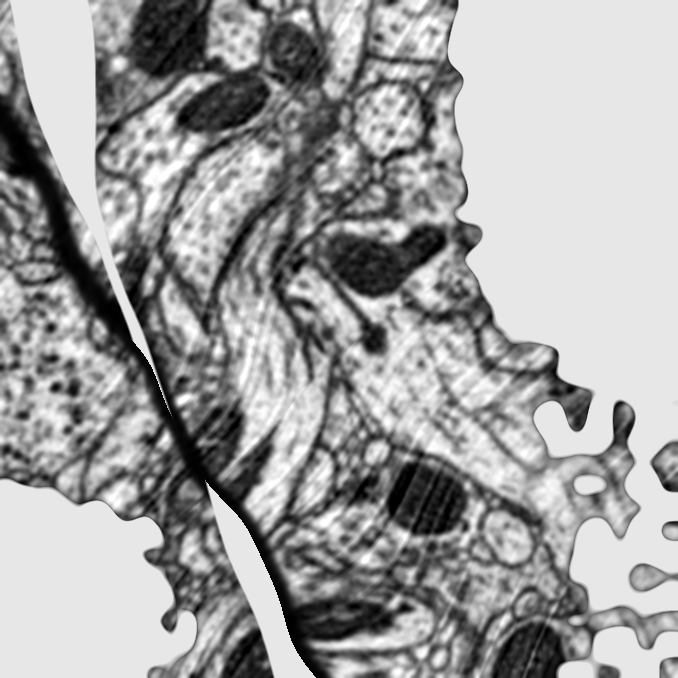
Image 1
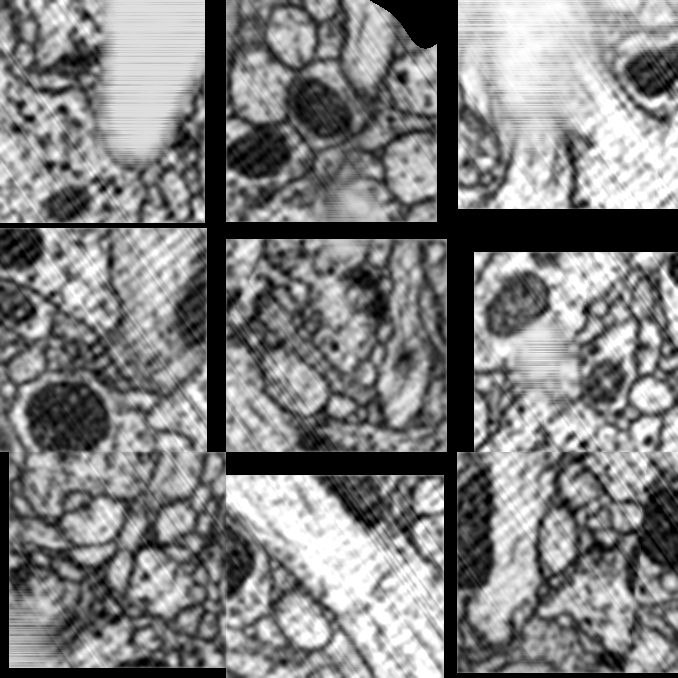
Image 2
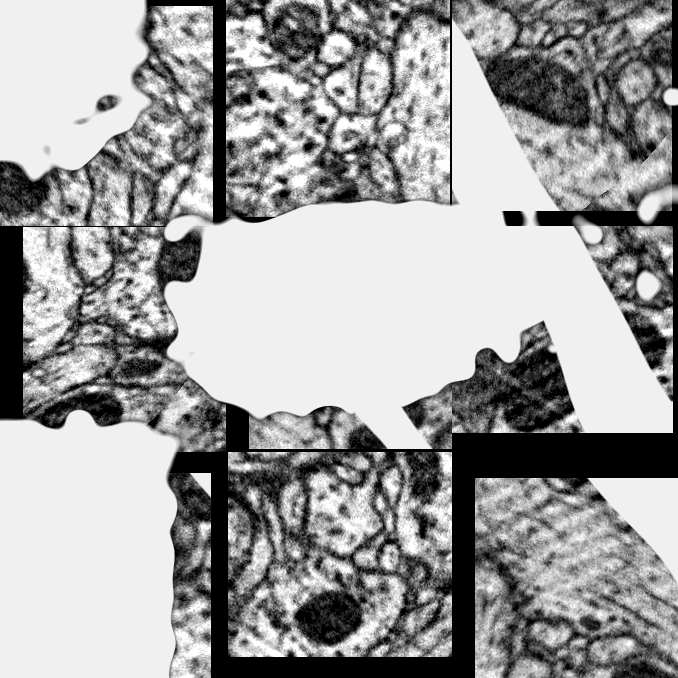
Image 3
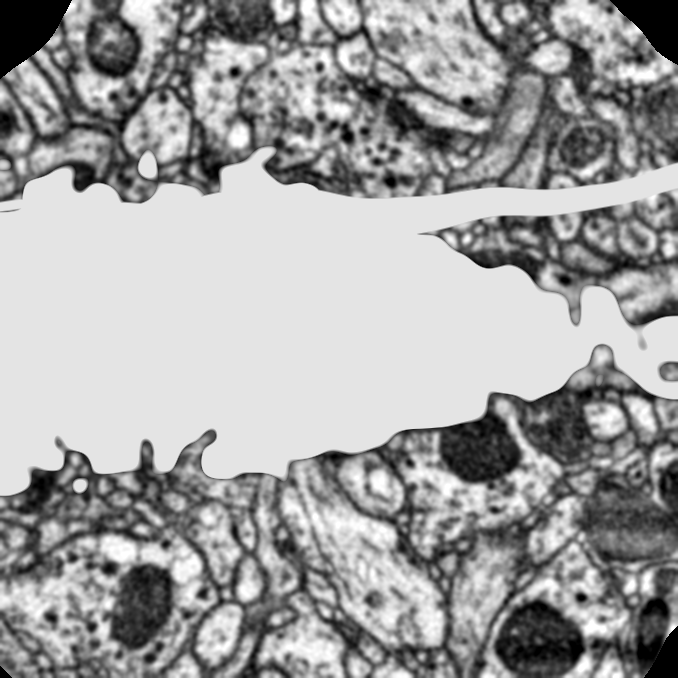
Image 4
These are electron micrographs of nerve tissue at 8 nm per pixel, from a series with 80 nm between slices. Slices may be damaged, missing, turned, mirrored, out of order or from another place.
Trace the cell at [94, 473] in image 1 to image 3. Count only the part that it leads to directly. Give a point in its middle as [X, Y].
[112, 216]

